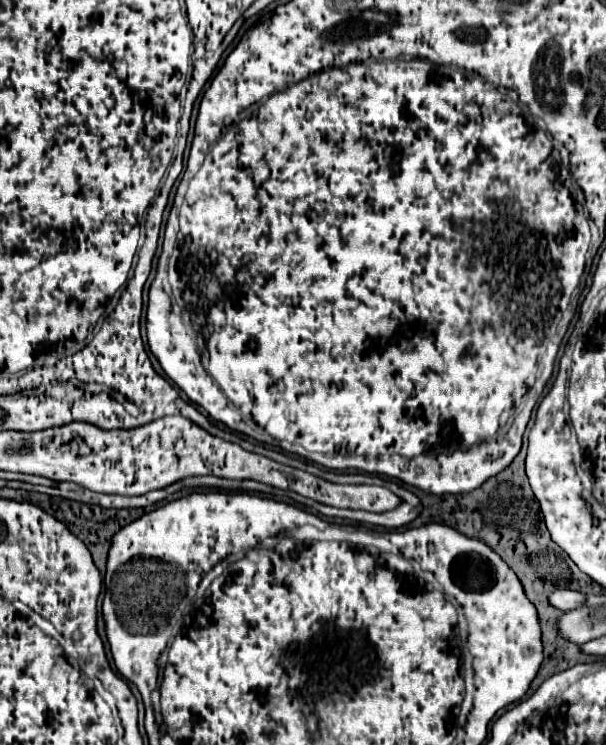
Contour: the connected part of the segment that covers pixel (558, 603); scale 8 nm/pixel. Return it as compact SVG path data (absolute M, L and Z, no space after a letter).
M557 589L555 593L551 593L549 601L551 601L551 605L555 605L561 611L573 611L573 609L579 609L587 603L587 595L581 593L581 591Z

